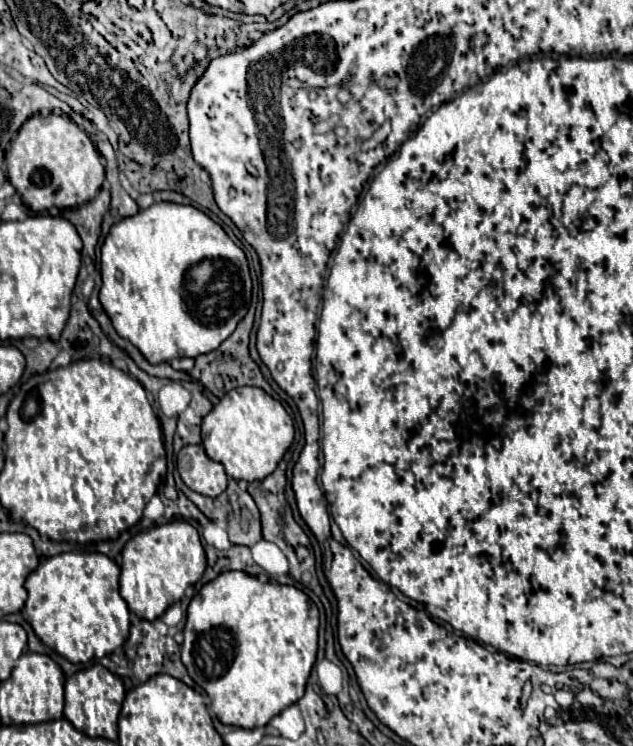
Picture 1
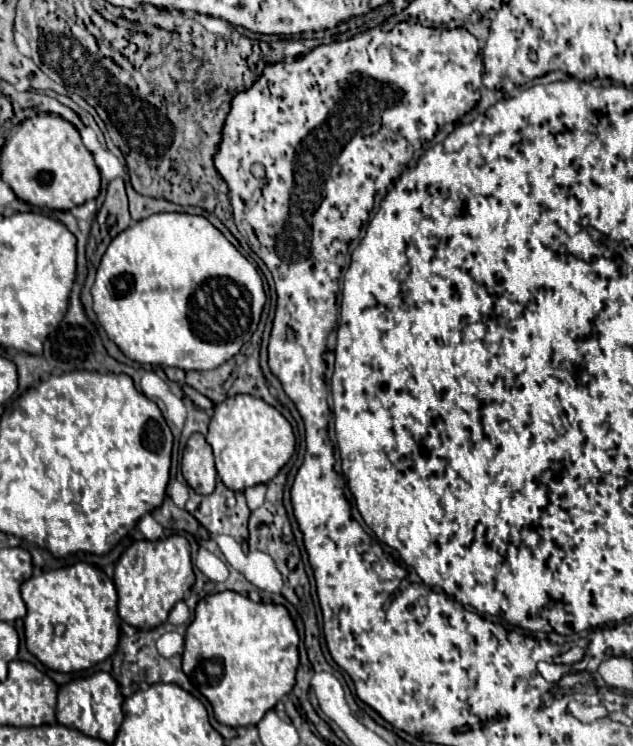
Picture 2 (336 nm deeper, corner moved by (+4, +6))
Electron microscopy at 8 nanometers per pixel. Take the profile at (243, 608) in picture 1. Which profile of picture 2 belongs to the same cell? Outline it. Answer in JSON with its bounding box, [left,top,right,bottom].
[183,590,299,728]

